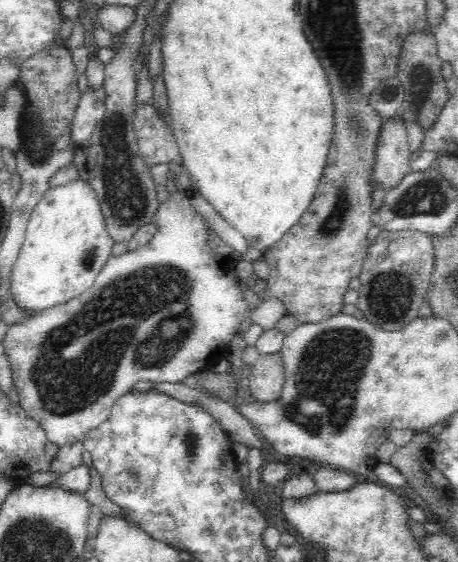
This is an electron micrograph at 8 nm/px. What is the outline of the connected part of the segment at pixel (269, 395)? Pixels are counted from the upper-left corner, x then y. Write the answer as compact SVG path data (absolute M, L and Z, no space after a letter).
M280 352L261 355L247 370L249 387L245 395L252 395L257 402L271 402L281 397L284 387L284 365Z

